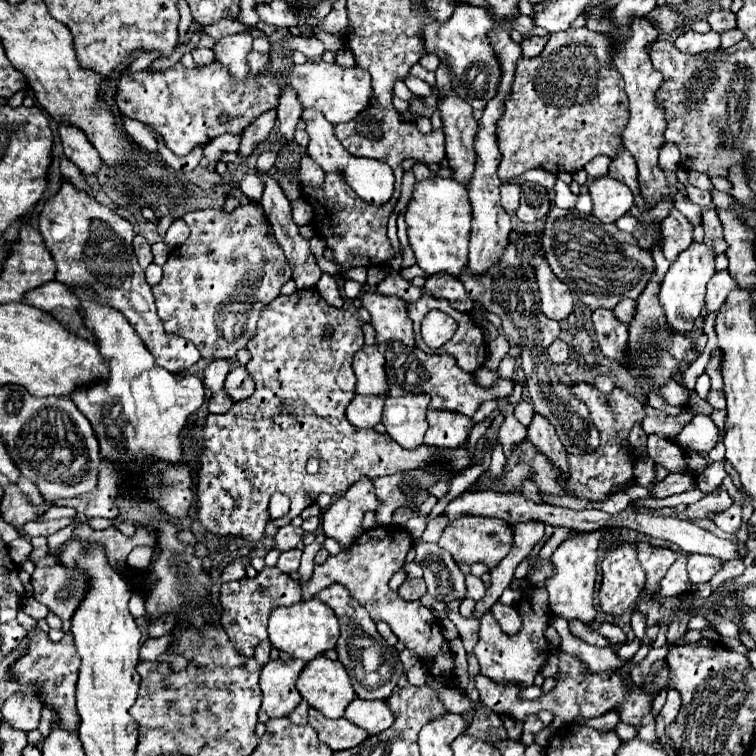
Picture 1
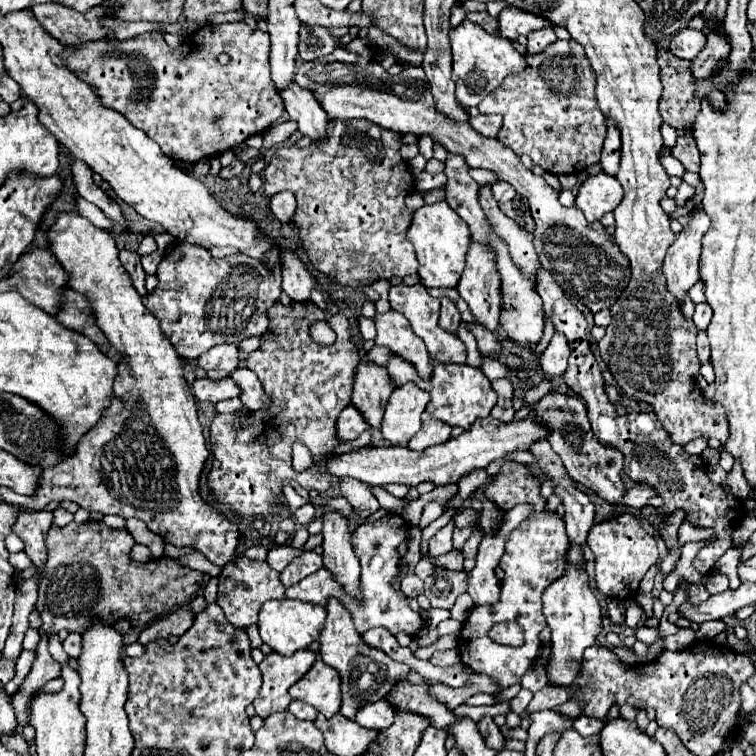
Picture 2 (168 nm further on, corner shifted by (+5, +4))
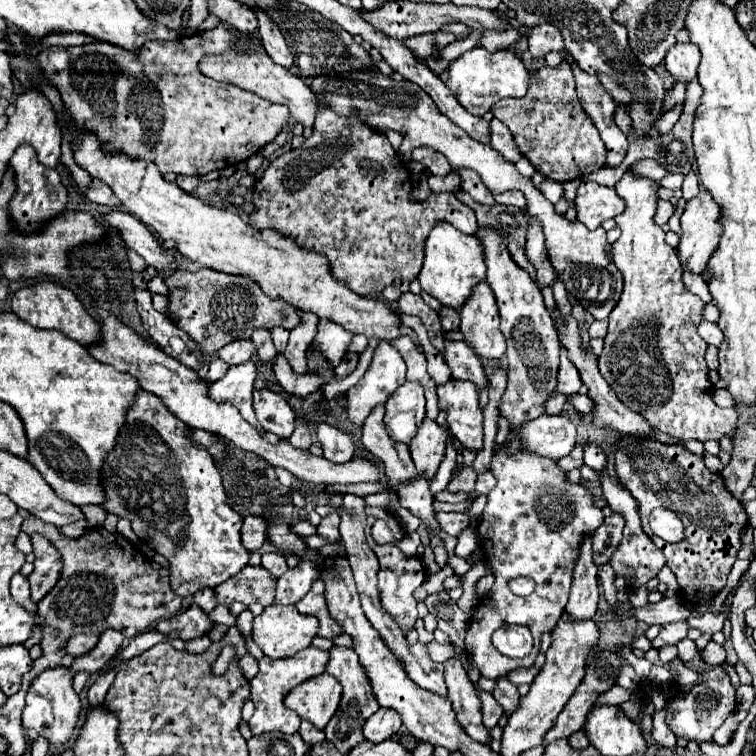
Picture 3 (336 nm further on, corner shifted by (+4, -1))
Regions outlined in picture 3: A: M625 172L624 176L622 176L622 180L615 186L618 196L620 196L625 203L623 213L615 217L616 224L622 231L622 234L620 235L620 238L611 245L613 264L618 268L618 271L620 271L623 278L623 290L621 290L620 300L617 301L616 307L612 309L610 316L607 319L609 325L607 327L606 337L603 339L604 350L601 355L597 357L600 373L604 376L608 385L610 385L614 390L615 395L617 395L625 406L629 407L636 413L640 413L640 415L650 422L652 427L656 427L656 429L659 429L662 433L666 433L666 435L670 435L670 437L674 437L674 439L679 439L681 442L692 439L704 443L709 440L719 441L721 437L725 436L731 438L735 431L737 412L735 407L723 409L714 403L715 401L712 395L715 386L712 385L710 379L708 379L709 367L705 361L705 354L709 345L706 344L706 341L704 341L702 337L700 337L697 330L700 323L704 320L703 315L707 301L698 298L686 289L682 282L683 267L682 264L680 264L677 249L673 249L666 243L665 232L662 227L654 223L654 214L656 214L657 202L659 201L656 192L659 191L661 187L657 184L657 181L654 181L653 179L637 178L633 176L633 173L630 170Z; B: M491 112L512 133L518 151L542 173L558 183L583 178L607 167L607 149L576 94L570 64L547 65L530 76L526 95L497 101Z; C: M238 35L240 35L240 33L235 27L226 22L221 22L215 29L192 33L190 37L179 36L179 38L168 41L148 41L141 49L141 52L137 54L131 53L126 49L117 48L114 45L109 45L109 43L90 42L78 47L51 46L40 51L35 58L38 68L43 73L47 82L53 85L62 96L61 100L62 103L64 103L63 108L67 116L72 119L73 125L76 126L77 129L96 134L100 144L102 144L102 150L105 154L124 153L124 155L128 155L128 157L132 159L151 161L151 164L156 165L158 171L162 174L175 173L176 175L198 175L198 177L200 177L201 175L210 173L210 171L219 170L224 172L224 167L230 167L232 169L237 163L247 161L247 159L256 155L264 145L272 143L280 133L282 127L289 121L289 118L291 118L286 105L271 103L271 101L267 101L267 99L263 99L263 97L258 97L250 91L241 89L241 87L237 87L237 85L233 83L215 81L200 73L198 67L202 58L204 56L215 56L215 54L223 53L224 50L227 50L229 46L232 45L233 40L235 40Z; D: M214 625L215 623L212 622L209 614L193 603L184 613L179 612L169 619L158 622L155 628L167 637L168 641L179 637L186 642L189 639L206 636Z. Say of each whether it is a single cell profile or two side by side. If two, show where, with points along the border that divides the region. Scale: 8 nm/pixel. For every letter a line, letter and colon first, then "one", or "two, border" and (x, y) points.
A: one
B: one
C: one
D: one

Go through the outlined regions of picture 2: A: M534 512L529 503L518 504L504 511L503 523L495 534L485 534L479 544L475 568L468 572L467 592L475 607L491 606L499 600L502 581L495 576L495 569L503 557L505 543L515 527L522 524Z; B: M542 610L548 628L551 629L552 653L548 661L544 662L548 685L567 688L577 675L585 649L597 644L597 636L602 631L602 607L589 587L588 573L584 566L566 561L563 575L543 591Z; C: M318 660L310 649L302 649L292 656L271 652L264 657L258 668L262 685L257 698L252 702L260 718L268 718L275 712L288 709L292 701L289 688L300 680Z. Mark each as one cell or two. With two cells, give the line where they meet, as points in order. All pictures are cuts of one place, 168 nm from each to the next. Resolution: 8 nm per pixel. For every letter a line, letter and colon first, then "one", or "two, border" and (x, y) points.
A: one
B: one
C: one

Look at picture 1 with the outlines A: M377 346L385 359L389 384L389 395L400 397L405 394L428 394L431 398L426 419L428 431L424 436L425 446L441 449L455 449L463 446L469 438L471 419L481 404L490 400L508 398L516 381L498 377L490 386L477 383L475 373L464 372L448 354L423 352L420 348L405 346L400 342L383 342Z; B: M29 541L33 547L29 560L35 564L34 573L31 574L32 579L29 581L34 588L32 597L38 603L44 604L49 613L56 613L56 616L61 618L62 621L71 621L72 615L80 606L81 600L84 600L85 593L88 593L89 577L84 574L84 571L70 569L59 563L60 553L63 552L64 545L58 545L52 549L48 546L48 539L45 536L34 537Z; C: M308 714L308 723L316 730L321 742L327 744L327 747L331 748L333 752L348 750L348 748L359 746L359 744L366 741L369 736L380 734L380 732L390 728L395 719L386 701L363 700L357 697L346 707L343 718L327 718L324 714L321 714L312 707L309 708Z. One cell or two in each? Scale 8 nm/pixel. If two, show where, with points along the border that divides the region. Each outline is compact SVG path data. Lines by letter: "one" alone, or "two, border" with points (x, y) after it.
A: two, border (429, 409), (455, 411), (471, 418)
B: one
C: two, border (343, 718), (349, 719), (371, 734)

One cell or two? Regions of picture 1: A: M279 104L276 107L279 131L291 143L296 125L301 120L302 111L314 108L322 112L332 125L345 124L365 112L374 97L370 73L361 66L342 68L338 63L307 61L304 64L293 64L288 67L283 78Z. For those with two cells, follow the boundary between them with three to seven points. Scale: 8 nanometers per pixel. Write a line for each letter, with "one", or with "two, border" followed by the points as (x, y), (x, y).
A: two, border (284, 84), (286, 83), (292, 88), (304, 109)

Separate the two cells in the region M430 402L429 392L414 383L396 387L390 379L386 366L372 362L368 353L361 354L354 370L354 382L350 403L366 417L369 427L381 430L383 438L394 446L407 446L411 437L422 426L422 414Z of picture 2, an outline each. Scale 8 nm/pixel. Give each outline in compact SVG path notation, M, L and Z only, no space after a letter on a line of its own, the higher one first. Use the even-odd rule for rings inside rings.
M368 353L361 354L354 370L350 403L366 417L369 427L381 428L385 406L395 385L386 366L372 362Z
M414 383L393 390L381 423L383 438L394 446L407 446L422 426L422 414L430 402L429 392Z

